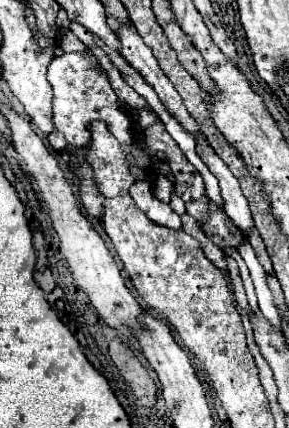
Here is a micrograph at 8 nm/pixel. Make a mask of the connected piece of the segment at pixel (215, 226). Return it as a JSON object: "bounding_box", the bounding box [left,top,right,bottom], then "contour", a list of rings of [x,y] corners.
{"bounding_box":[200,203,240,247],"contour":[[[212,203],[212,205],[210,205],[210,211],[212,211],[210,221],[206,221],[206,223],[202,223],[202,225],[200,225],[200,227],[202,227],[202,231],[206,231],[206,233],[214,233],[214,235],[218,237],[218,239],[214,239],[214,243],[216,243],[216,245],[220,245],[220,243],[224,241],[226,245],[238,247],[240,237],[234,237],[234,235],[230,235],[230,233],[228,233],[226,217],[224,217],[224,213],[218,209],[218,205],[216,205],[216,203]]]}

